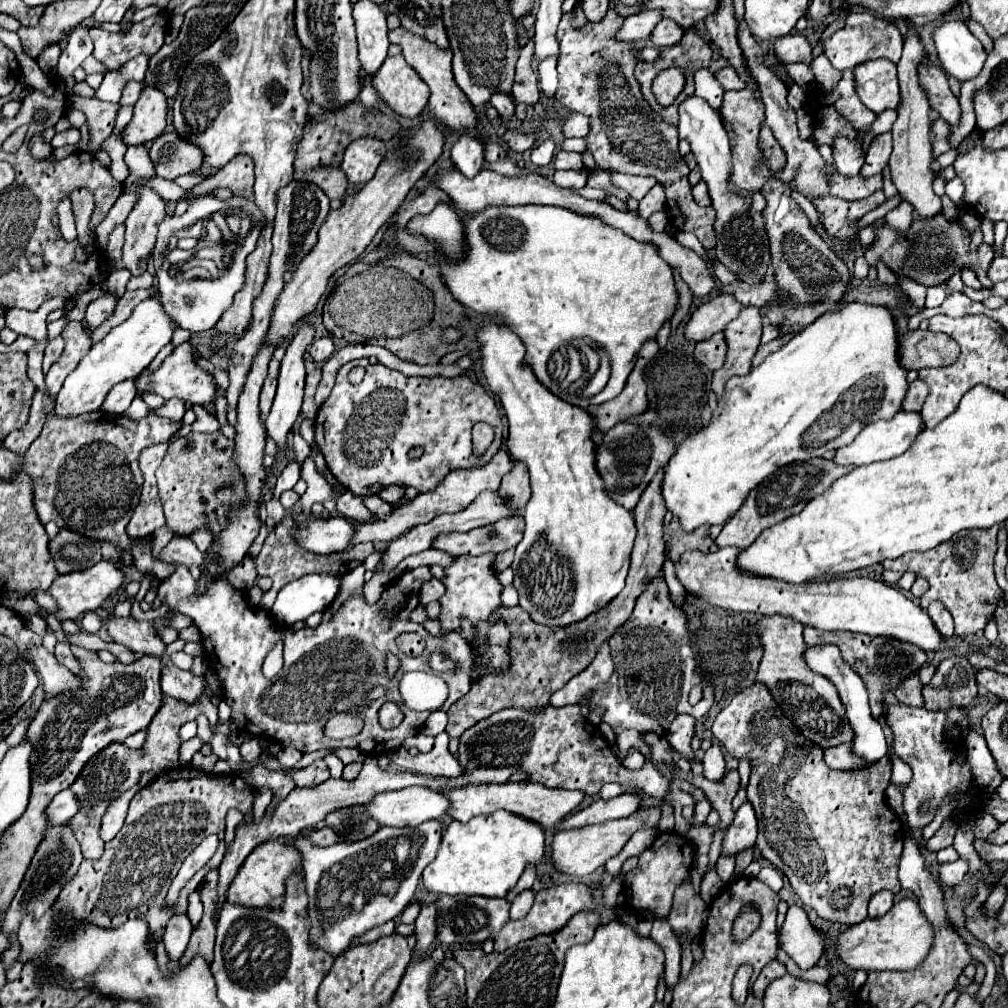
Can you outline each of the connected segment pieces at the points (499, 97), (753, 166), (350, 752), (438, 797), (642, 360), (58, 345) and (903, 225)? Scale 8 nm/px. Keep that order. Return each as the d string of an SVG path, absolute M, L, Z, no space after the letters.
M496 94L496 98L492 98L490 104L498 110L502 120L510 122L514 118L514 102L510 98L504 98L504 94Z
M752 88L742 90L726 90L724 100L720 106L722 124L730 134L730 148L732 148L732 172L730 182L739 190L749 192L761 191L770 172L766 166L757 168L762 161L762 151L759 148L760 122L764 120L764 104L758 102Z
M336 748L334 754L344 762L344 764L350 764L350 762L364 762L364 754L360 750L354 750L354 748Z
M412 786L378 794L366 810L382 826L420 826L426 820L450 820L452 804L442 792Z
M648 340L640 352L636 366L632 374L628 376L626 388L618 394L616 400L600 404L600 406L588 406L588 412L596 418L596 426L600 432L612 430L620 422L630 422L632 418L644 414L648 410L648 400L646 400L646 366L652 362L654 354L658 352L656 340Z
M54 338L46 350L44 350L44 372L62 356L62 350L64 350L64 340L62 338Z
M900 202L900 206L890 210L884 220L888 222L888 226L892 230L896 230L898 234L904 234L904 232L908 232L908 228L912 224L912 212L914 210L912 210L912 206L908 206L908 202Z

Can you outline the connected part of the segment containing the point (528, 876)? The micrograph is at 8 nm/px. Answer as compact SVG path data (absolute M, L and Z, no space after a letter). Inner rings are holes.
M526 870L522 876L520 876L520 882L516 884L516 888L512 890L512 894L508 896L508 900L512 902L522 890L528 890L528 888L532 888L532 884L534 884L534 880L536 880L536 870Z

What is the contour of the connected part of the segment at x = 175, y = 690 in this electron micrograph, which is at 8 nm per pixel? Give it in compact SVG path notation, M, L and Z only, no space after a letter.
M170 662L164 666L162 690L166 696L182 700L182 702L196 702L200 694L204 694L204 676L194 676L192 672L184 672L174 668Z

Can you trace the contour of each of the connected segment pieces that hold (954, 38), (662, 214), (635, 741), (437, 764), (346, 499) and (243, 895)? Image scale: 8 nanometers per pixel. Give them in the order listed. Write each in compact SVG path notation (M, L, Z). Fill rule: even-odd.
M962 20L944 22L938 26L934 32L934 42L942 68L960 82L972 80L982 72L986 50Z
M663 210L651 215L647 222L655 231L666 232L665 228L668 223L668 217L666 212Z
M624 730L624 732L620 734L620 742L616 742L616 744L618 744L618 748L622 748L620 752L628 752L630 748L638 748L638 750L640 750L648 760L650 760L646 746L642 746L640 732L638 732L638 730Z
M440 732L436 736L436 744L428 754L422 756L410 756L410 752L400 746L398 750L390 752L388 758L408 772L426 774L426 776L444 776L444 778L456 778L462 774L462 768L458 766L458 760L448 750L450 736L446 732Z
M344 494L344 496L336 502L336 506L338 506L338 512L340 512L344 518L348 518L350 522L356 522L356 520L364 520L364 522L376 520L376 514L372 514L372 512L362 504L362 498L358 498L358 496L354 496L354 494Z
M268 840L256 846L256 850L250 852L250 858L244 860L232 886L228 888L226 902L234 906L278 910L286 896L286 880L300 870L302 870L302 854L298 848L294 850L294 846L286 846L278 840Z

